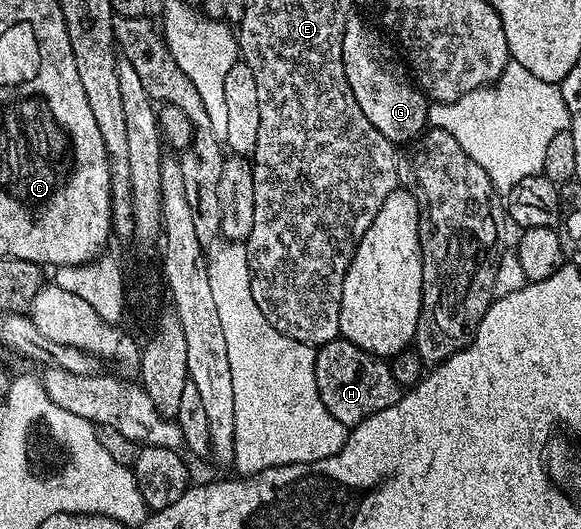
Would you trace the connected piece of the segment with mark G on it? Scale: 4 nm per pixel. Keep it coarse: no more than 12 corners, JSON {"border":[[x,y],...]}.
{"border":[[365,18],[344,29],[344,73],[396,145],[427,130],[428,100]]}

